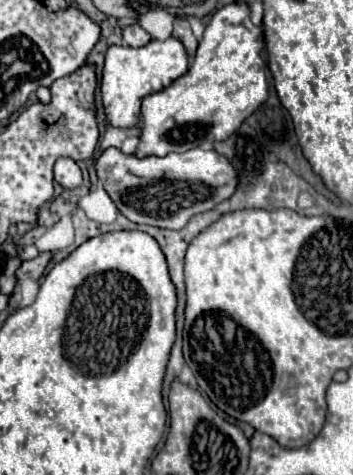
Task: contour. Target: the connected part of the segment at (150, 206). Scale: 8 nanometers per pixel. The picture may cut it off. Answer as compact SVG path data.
M111 147L97 159L97 175L117 209L127 219L161 229L183 229L191 217L215 209L239 187L239 175L229 159L215 149L205 147L145 159L123 155L119 149Z

